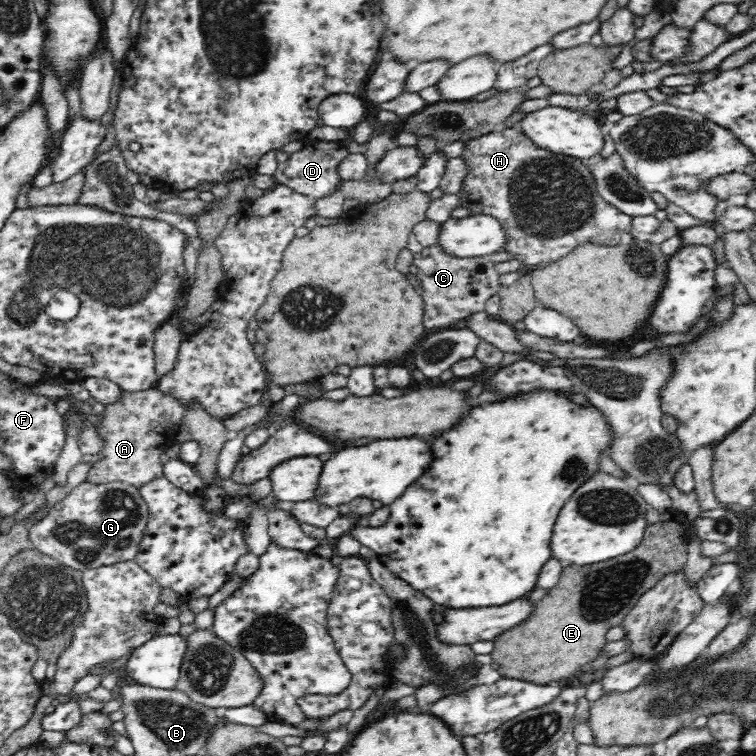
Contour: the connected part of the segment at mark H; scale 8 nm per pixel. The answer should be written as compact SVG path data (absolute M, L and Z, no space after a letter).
M498 127L492 132L465 141L459 157L464 161L466 174L462 177L458 208L466 209L468 216L486 214L498 221L506 237L502 251L520 262L524 272L566 256L576 244L616 246L629 236L632 217L618 211L599 195L592 173L580 159L538 148L519 127Z

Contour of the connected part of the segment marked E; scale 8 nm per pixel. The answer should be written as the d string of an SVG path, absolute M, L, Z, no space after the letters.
M667 510L658 522L647 524L643 539L632 552L626 552L624 556L616 556L612 560L604 560L600 564L592 564L584 568L578 568L578 566L564 568L558 584L540 602L534 604L530 618L494 638L492 668L496 668L506 678L522 678L522 680L538 684L563 683L572 676L572 672L585 669L607 643L604 639L606 632L614 626L619 626L640 596L649 591L663 577L663 574L673 573L686 566L689 528L689 521L686 521L681 514L676 510Z

